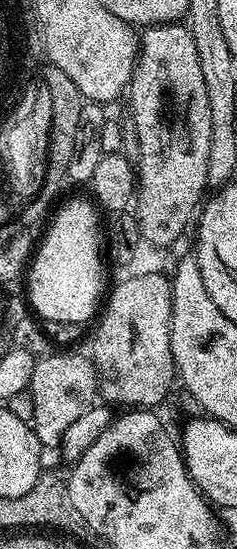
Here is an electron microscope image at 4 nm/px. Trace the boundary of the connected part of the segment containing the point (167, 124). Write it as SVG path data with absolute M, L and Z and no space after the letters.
M181 21L161 22L158 26L147 26L141 31L138 43L137 65L134 67L128 87L130 96L130 110L134 113L132 125L136 128L138 137L138 157L136 159L136 201L132 206L132 213L138 219L138 230L142 234L143 243L154 246L170 246L186 230L186 225L195 221L200 207L207 193L206 177L208 176L208 148L212 145L212 107L208 105L208 92L204 88L204 72L200 68L200 56L196 48L194 33L190 31L189 25Z

